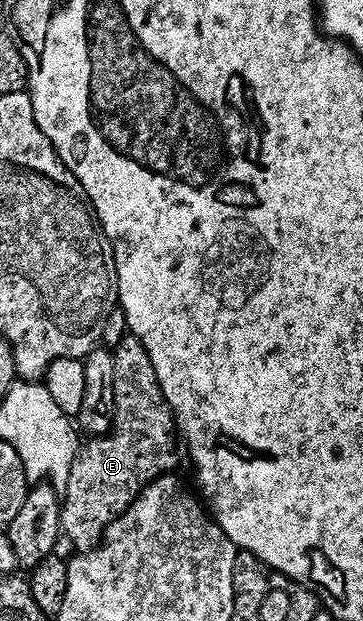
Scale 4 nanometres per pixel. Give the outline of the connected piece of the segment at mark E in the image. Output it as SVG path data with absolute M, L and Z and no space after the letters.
M126 335L126 338L119 343L118 346L113 346L112 352L115 361L115 419L110 429L110 432L105 436L95 436L90 441L91 445L81 450L77 456L77 460L71 467L71 474L68 475L67 487L64 490L64 504L61 506L61 532L64 534L65 540L68 539L78 548L79 554L89 553L90 550L98 548L100 542L106 536L106 528L111 523L118 520L122 514L129 511L130 506L142 494L142 492L157 481L160 477L173 474L174 468L178 465L178 445L180 449L180 434L174 424L174 413L170 410L169 403L164 399L160 383L156 379L156 367L152 367L152 359L148 359L148 351L144 351L144 347L140 343L140 339L136 339L132 335Z

